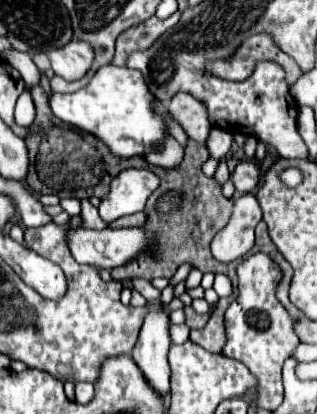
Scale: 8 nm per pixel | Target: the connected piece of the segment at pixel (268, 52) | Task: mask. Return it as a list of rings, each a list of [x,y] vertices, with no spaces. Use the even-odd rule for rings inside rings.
[[[257,34],[247,38],[239,50],[231,56],[231,60],[215,60],[207,64],[207,70],[219,78],[227,80],[245,80],[253,74],[253,68],[261,60],[271,60],[283,66],[287,84],[293,86],[301,78],[301,68],[295,64],[293,58],[289,58],[285,52],[281,52],[269,34]]]

